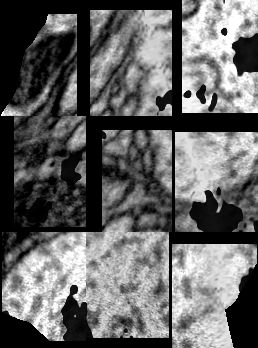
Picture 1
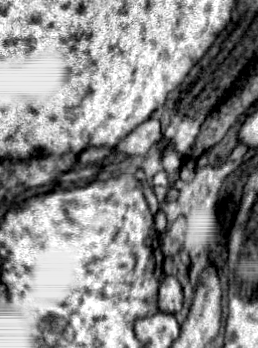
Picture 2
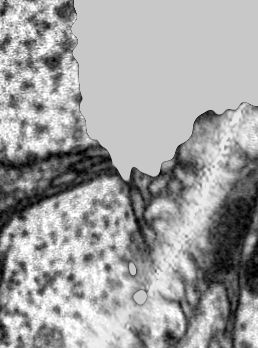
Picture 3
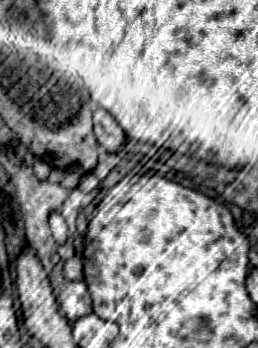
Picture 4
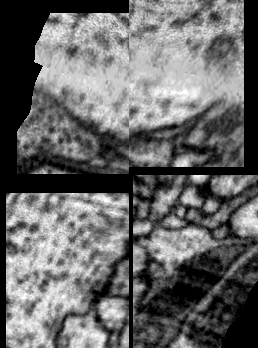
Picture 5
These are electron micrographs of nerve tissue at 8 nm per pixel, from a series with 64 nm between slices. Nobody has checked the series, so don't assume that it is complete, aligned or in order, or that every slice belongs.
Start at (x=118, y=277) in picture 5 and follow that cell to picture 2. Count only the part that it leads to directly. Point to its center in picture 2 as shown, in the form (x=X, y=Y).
(x=173, y=241)

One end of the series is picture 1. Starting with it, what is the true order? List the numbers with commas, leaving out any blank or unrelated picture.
1, 4, 2, 3, 5

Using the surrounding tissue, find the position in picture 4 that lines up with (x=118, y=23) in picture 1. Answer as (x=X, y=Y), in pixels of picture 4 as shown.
(x=27, y=313)

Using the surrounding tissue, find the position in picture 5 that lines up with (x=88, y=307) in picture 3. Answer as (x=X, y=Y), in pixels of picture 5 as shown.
(x=50, y=288)

